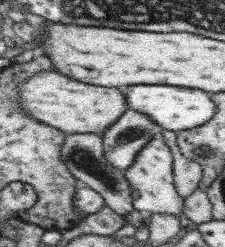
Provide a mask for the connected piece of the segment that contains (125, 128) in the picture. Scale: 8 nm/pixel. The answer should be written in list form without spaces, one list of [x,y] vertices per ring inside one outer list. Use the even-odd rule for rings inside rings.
[[[131,108],[127,111],[102,135],[107,159],[111,161],[111,165],[123,170],[134,164],[137,154],[165,130],[165,127],[147,114]]]

